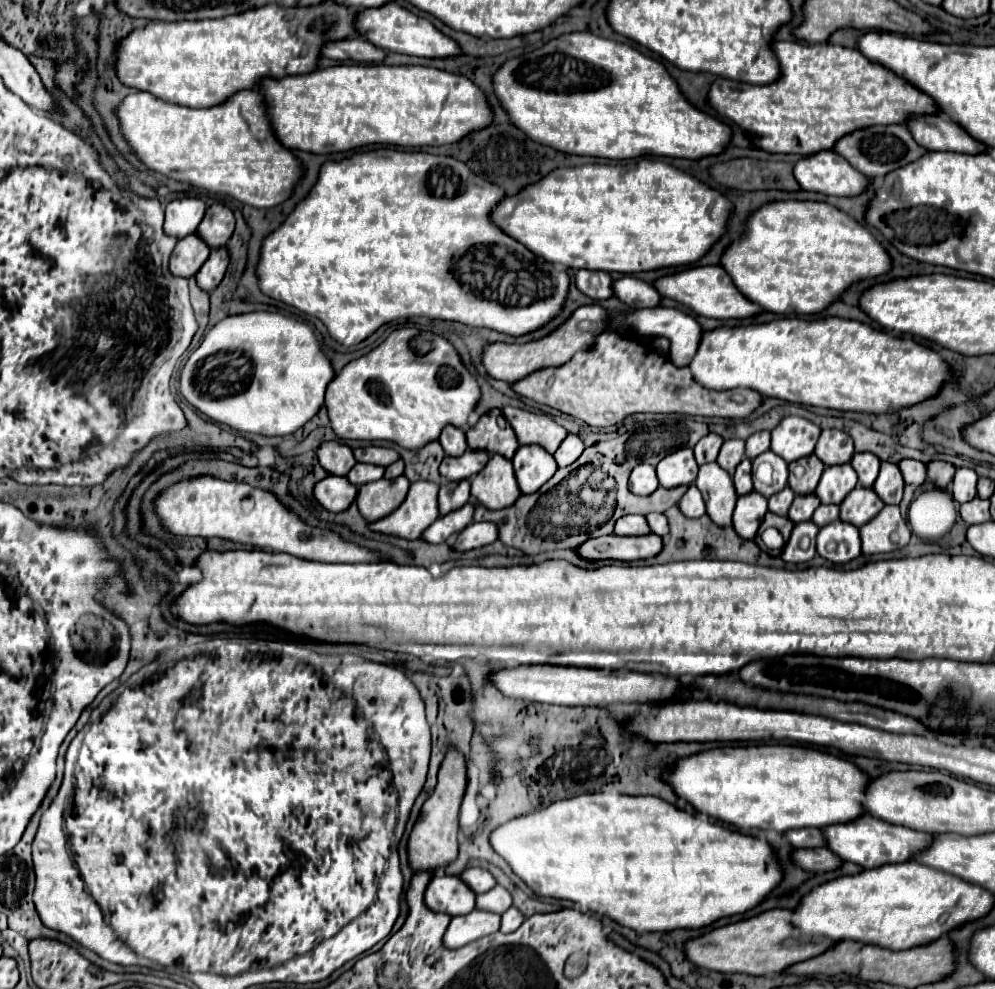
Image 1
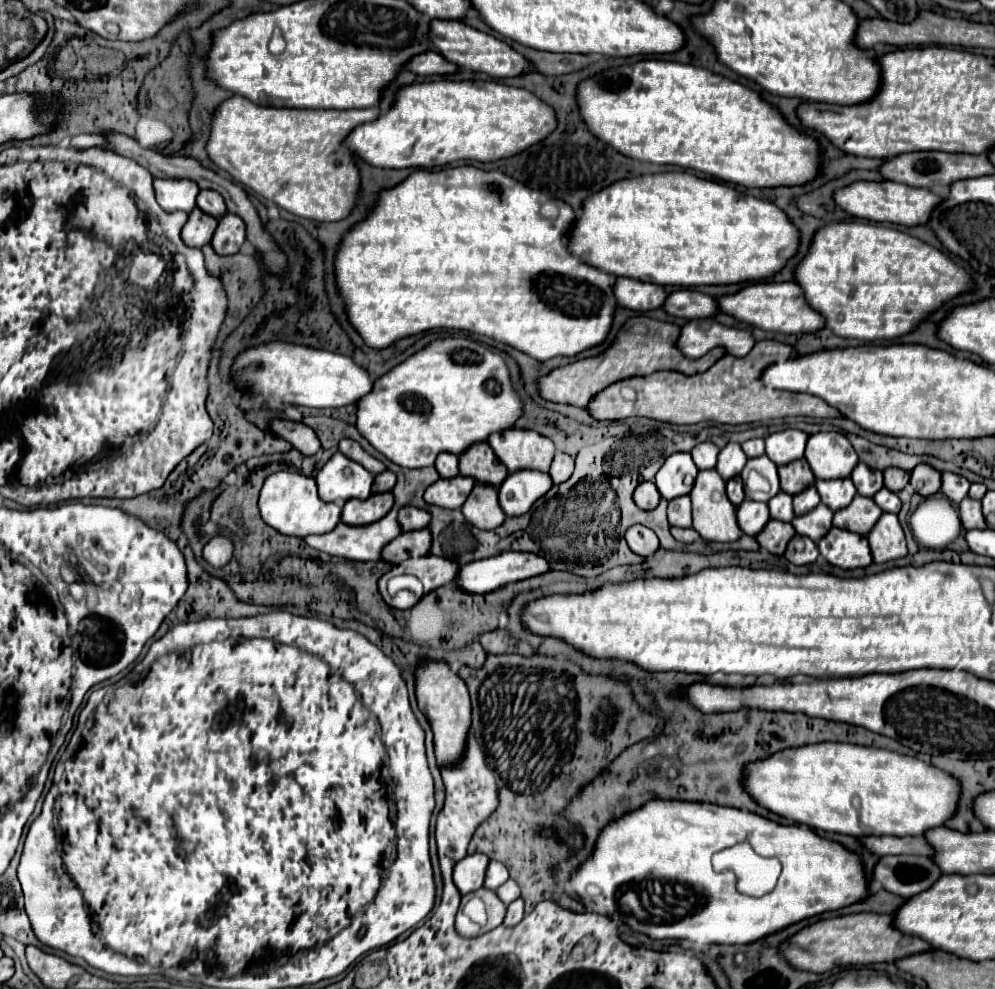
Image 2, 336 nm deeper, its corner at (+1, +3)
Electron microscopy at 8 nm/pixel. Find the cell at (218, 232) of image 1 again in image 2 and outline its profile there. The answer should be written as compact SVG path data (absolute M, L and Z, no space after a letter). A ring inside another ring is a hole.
M201 190L197 196L197 208L201 208L205 214L209 214L213 218L221 218L223 214L227 214L223 196L215 190Z

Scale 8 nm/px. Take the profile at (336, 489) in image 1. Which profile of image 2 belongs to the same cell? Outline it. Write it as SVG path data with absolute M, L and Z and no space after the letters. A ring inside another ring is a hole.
M277 472L271 474L261 490L259 510L263 520L279 532L287 536L309 536L309 534L325 534L331 532L341 520L341 506L323 502L317 494L317 482L311 476L291 474L291 472Z

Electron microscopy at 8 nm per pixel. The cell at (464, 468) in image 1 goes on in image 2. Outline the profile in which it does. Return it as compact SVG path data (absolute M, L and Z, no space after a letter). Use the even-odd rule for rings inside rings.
M455 476L455 478L439 478L425 490L425 500L429 504L437 504L443 508L461 508L467 500L475 480L469 476Z

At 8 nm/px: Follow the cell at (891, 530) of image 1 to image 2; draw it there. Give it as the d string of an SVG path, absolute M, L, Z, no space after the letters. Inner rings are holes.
M883 514L867 534L873 562L883 564L907 556L907 544L897 514Z

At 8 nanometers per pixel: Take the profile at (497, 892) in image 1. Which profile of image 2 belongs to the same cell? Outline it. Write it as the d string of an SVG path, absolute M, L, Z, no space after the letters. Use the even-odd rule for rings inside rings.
M507 880L503 886L499 886L497 896L503 904L511 904L515 898L519 898L519 886L515 884L515 880Z

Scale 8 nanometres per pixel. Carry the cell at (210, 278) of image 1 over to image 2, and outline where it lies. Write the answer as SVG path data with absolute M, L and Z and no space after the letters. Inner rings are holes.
M225 214L219 218L219 226L213 234L211 246L219 256L237 254L245 242L245 222L237 214Z

